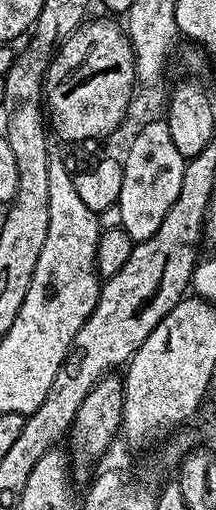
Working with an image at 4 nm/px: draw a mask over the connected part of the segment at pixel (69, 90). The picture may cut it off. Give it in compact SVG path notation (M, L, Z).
M106 17L84 21L83 27L89 32L89 38L95 38L95 44L89 40L83 60L61 78L65 84L57 84L61 88L45 92L45 110L49 115L50 129L53 134L55 129L56 136L64 138L59 139L64 143L87 142L90 138L106 139L117 128L117 124L121 124L129 108L131 95L137 89L135 54L131 50L126 29L115 22L118 21Z

